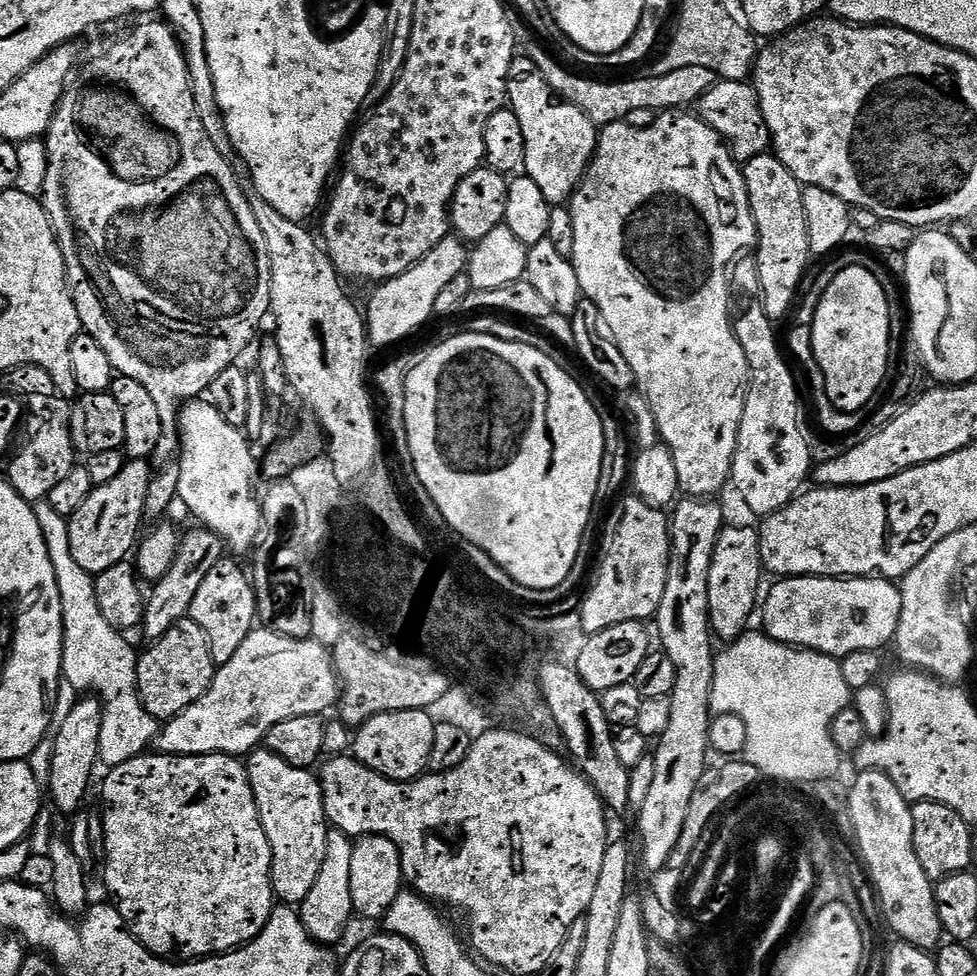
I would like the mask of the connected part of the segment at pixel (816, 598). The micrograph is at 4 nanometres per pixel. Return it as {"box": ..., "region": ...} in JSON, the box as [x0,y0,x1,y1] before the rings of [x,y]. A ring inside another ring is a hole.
{"box":[768,576,902,650],"region":[[[790,576],[775,581],[776,585],[768,592],[768,600],[772,603],[772,629],[771,635],[776,638],[792,638],[788,636],[817,636],[820,640],[836,640],[840,650],[855,650],[858,648],[870,648],[873,650],[884,650],[884,647],[891,645],[896,638],[898,622],[902,614],[902,594],[899,587],[893,581],[876,576],[861,576],[859,578],[837,578],[835,576]]]}

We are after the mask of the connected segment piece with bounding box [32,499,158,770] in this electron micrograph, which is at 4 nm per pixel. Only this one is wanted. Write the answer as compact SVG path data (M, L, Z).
M47 499L32 504L34 514L38 518L38 526L42 526L42 534L46 538L46 550L50 554L50 562L54 562L54 578L58 578L58 594L62 594L62 626L64 627L64 649L62 650L62 680L65 685L77 688L80 694L95 694L102 706L102 734L98 734L99 763L111 770L122 766L122 762L130 762L136 756L145 755L153 747L158 731L158 722L142 706L140 691L136 685L137 649L128 645L128 636L117 632L106 618L102 618L102 610L96 597L96 582L93 573L82 570L78 562L74 562L74 554L70 554L69 517L58 514Z

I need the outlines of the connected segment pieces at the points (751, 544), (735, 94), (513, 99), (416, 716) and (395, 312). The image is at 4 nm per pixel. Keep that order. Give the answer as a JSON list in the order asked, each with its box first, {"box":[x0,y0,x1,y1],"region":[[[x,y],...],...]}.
[{"box":[706,523,762,642],"region":[[[729,523],[720,529],[710,558],[710,572],[706,578],[708,599],[708,623],[717,641],[731,642],[749,631],[748,619],[756,608],[756,591],[760,588],[762,565],[760,563],[760,539],[755,527],[743,528]]]},{"box":[698,79,770,165],"region":[[[717,79],[716,83],[700,96],[698,108],[700,119],[718,133],[727,144],[728,151],[741,165],[750,162],[750,158],[758,158],[769,151],[770,141],[765,119],[762,118],[756,89],[751,83]]]},{"box":[507,58,598,206],"region":[[[530,58],[520,59],[513,59],[508,71],[507,103],[512,112],[518,114],[518,123],[522,126],[522,138],[526,138],[526,162],[523,171],[534,182],[538,182],[538,190],[542,190],[542,195],[548,204],[564,206],[571,201],[572,193],[580,185],[580,179],[584,177],[584,172],[596,152],[598,127],[582,109],[561,99],[552,91]]]},{"box":[354,712,437,780],"region":[[[387,712],[371,716],[354,732],[354,756],[370,770],[388,780],[414,780],[428,767],[430,745],[437,721],[423,712]]]},{"box":[366,234,469,349],"region":[[[449,234],[434,250],[430,250],[414,266],[398,274],[393,280],[385,280],[372,292],[366,308],[367,343],[374,349],[388,348],[407,336],[412,336],[428,319],[434,316],[434,301],[448,283],[466,271],[469,249],[465,241]]]}]

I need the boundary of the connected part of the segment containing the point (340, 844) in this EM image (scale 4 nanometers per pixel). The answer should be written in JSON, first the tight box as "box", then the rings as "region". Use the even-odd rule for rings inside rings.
{"box":[298,831,354,946],"region":[[[329,831],[326,838],[326,854],[322,858],[322,870],[318,870],[318,878],[314,878],[310,894],[306,894],[306,898],[298,906],[302,926],[318,944],[336,946],[343,938],[348,923],[354,920],[350,898],[350,854],[353,843],[353,837],[346,833]]]}

